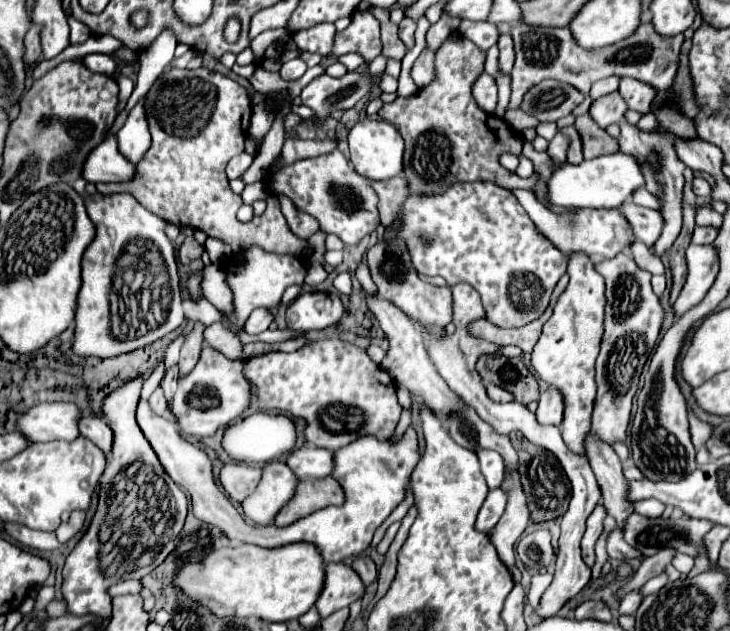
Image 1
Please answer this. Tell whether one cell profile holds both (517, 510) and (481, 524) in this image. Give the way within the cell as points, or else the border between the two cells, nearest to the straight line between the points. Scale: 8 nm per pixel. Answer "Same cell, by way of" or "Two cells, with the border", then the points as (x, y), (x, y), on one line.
Two cells, with the border (489, 534), (500, 521), (500, 518), (503, 517), (507, 506), (507, 494), (501, 487)

